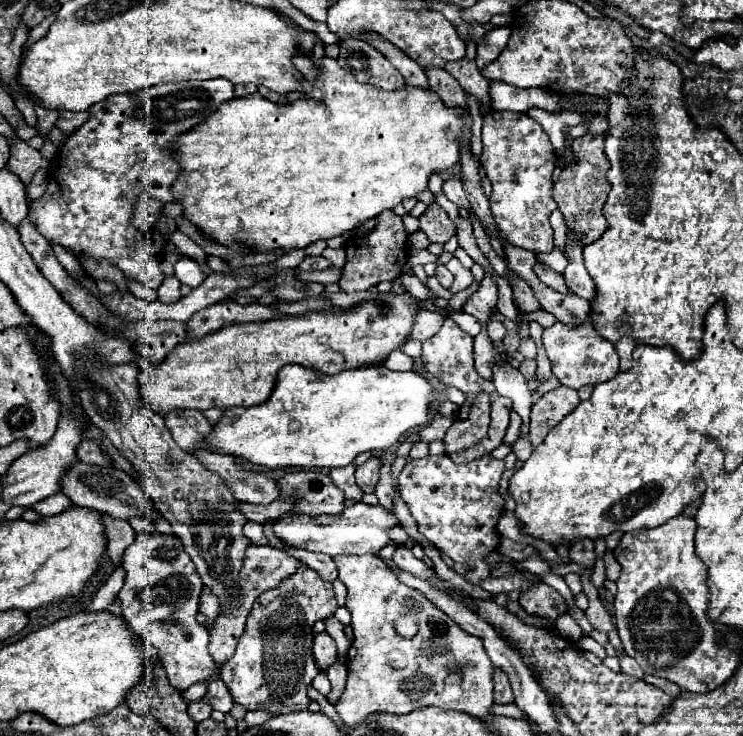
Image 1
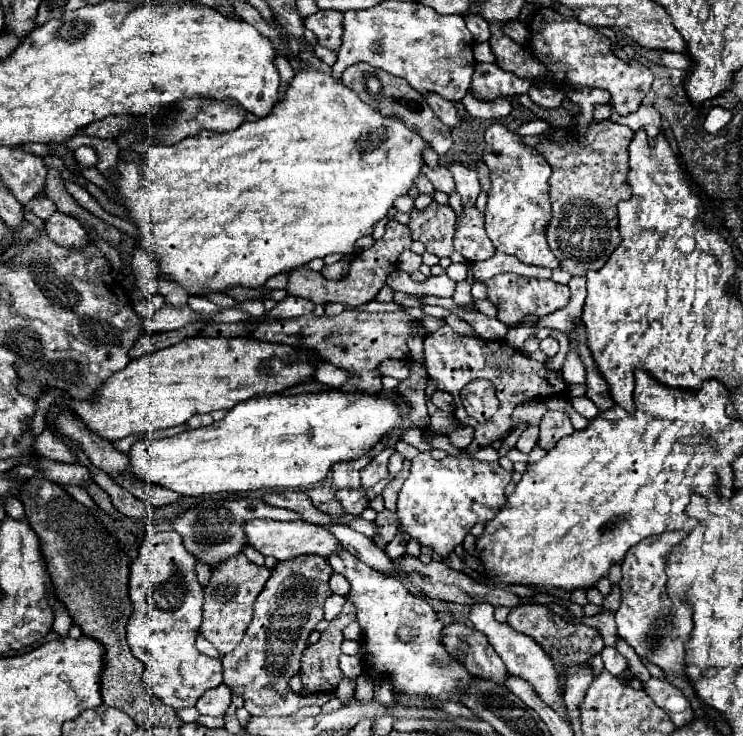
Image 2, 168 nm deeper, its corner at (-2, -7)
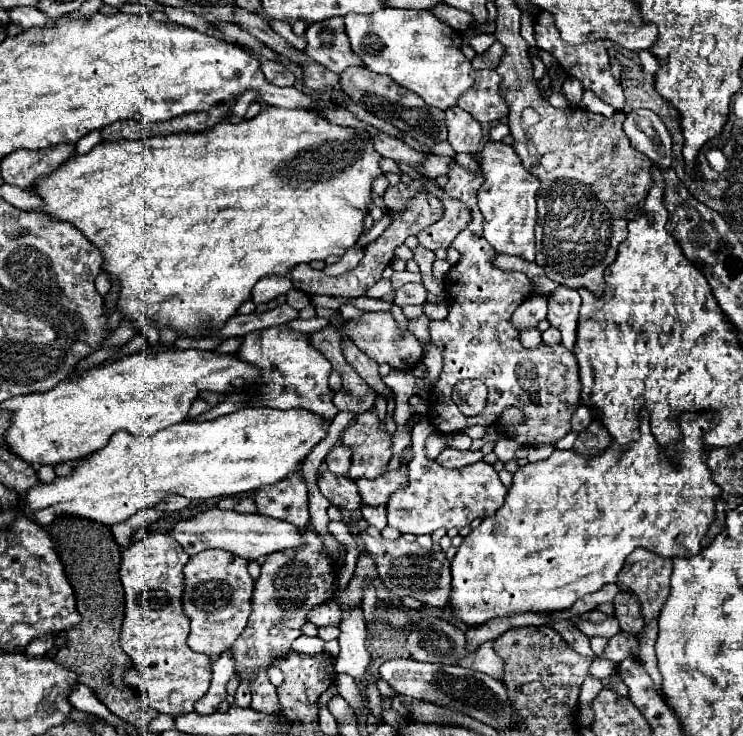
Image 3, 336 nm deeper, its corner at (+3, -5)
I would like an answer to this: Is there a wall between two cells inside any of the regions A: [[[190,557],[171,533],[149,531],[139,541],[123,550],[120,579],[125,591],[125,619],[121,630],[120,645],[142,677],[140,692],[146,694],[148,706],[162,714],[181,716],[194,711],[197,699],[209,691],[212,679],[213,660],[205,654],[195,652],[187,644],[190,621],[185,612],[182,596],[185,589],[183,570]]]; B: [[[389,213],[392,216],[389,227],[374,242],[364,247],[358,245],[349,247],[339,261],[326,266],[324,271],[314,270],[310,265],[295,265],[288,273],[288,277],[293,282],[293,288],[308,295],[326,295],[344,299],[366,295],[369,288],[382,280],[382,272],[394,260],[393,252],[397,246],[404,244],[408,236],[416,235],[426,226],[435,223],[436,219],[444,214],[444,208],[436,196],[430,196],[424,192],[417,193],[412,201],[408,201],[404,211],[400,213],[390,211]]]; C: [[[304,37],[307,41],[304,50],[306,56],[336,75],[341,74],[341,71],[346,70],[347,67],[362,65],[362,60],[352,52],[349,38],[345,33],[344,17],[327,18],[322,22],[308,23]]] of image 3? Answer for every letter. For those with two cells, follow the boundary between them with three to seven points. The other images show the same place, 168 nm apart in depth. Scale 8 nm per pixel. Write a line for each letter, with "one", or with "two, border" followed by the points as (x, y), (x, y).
A: one
B: two, border (364, 247), (362, 257), (353, 269), (335, 276), (324, 272)
C: one

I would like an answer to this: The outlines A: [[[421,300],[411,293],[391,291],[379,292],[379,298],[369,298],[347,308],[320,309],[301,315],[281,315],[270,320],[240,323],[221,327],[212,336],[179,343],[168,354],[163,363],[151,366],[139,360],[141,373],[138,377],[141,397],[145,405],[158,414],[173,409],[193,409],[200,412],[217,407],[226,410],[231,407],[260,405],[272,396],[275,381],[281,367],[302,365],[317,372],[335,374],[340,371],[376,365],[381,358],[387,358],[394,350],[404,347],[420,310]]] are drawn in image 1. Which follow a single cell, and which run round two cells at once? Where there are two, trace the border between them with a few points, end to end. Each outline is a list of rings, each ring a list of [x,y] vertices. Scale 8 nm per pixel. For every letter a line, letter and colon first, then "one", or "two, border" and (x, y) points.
A: one

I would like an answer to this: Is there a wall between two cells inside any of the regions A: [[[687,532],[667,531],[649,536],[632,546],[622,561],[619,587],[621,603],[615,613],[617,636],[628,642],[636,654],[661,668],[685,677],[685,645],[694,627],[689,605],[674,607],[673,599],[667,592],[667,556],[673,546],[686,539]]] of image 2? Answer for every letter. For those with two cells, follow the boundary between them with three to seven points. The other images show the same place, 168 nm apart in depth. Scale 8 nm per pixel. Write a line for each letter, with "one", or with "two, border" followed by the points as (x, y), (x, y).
A: one

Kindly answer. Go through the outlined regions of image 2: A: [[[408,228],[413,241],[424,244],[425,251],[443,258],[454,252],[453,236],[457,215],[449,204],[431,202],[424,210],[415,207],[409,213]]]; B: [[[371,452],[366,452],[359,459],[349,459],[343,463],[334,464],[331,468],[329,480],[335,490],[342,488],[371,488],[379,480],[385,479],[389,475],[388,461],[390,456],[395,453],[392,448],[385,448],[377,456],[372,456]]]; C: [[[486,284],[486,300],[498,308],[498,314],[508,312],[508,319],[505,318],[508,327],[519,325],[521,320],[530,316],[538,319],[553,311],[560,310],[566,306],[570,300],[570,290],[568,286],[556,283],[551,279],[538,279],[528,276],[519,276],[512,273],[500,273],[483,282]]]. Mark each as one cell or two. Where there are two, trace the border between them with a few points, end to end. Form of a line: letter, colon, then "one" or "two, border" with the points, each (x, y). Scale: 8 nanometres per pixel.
A: one
B: two, border (373, 457), (359, 472), (361, 484)
C: one

